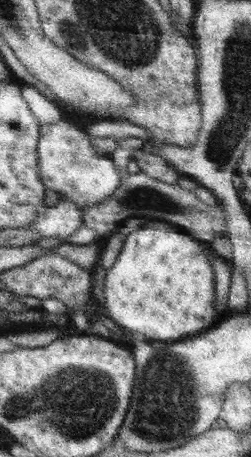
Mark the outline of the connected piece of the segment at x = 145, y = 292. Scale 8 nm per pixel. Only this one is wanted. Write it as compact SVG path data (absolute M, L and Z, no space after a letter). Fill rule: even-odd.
M152 220L146 227L126 233L124 247L116 263L107 270L106 307L108 315L122 327L142 333L148 339L176 341L188 335L196 335L202 329L212 327L219 320L216 303L216 280L214 267L209 258L207 244L194 239L186 231L174 224Z

